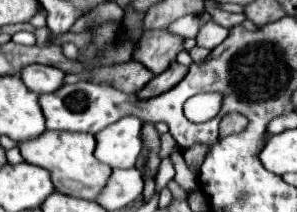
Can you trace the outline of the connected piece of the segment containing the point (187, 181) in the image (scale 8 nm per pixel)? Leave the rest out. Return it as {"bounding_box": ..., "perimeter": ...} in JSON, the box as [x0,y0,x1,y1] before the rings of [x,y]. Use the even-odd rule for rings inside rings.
{"bounding_box":[171,152,197,192],"perimeter":[[[173,152],[173,154],[171,154],[171,160],[173,160],[175,170],[177,170],[175,180],[177,180],[177,182],[187,190],[187,192],[195,190],[195,188],[197,188],[197,176],[195,176],[187,166],[185,166],[181,152]]]}

